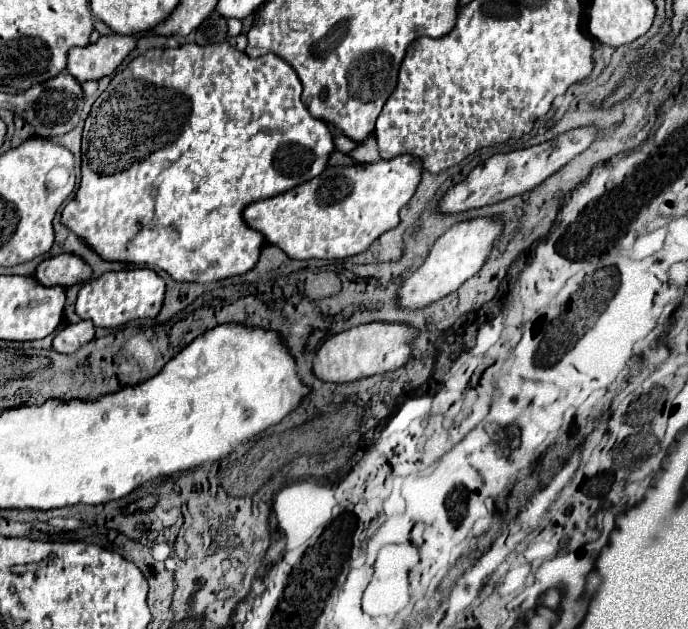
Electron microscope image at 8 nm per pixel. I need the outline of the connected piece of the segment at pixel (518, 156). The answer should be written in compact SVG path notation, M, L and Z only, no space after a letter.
M577 128L577 130L569 130L565 134L559 134L555 140L549 140L549 142L543 142L543 144L537 144L531 148L495 154L495 156L487 158L485 162L481 162L477 168L473 168L465 180L451 186L443 194L443 198L437 202L437 210L441 214L457 214L457 212L481 208L481 206L495 204L495 202L519 196L523 192L529 192L535 186L539 186L547 176L555 174L561 166L565 166L571 158L585 152L589 148L589 144L593 142L595 134L597 134L595 128Z

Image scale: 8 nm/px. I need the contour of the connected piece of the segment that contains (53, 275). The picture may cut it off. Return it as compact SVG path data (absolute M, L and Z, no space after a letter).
M59 254L55 258L43 260L37 270L35 278L45 286L73 286L83 284L91 278L91 268L75 254Z

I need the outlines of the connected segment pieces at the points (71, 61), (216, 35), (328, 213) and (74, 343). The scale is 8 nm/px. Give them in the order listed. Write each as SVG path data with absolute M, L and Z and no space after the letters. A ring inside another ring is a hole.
M109 34L101 36L95 44L71 48L67 54L67 72L77 80L99 80L117 70L123 58L135 48L133 36Z
M213 12L209 18L207 18L207 24L203 22L197 30L195 30L195 42L205 46L205 44L221 44L225 40L225 34L227 34L227 20ZM207 26L207 30L205 30Z
M401 154L391 160L363 162L351 166L327 166L323 174L305 184L299 184L283 194L253 202L243 210L243 220L253 230L261 232L263 238L279 246L289 258L349 258L359 252L365 252L383 232L399 224L399 210L411 200L421 180L421 160L411 154Z
M81 320L77 324L67 324L55 338L53 348L61 354L73 354L95 336L95 326L91 320Z

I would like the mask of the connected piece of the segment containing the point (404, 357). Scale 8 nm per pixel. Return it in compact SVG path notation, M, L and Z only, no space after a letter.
M373 322L333 334L313 356L313 374L325 382L353 382L375 374L393 372L409 360L411 346L417 340L417 330L405 324Z

